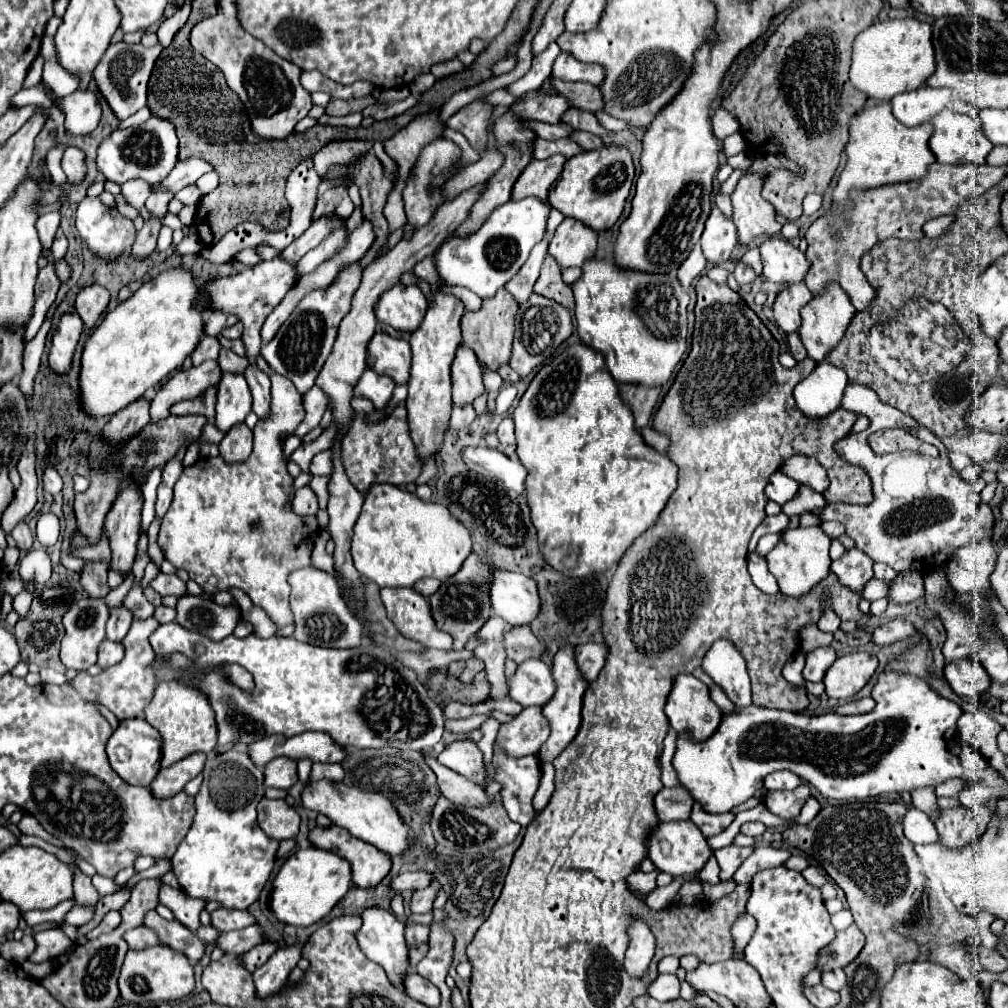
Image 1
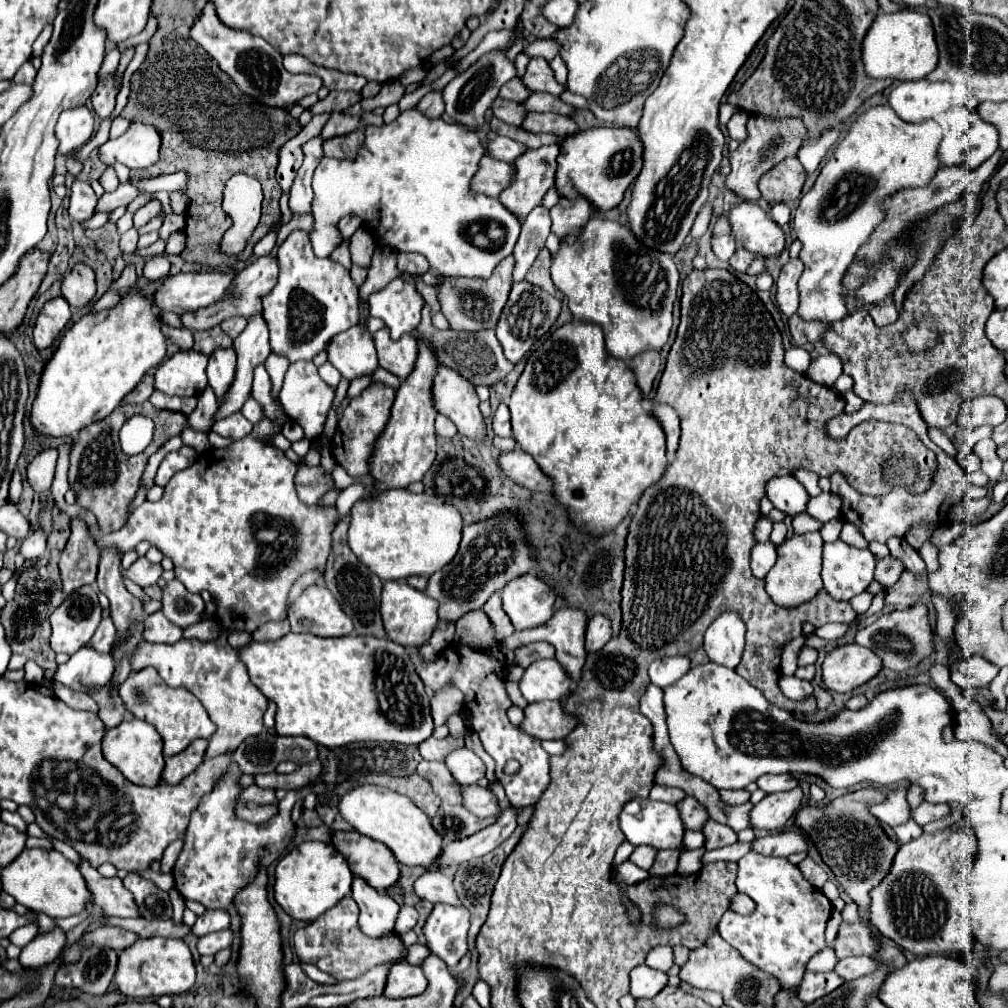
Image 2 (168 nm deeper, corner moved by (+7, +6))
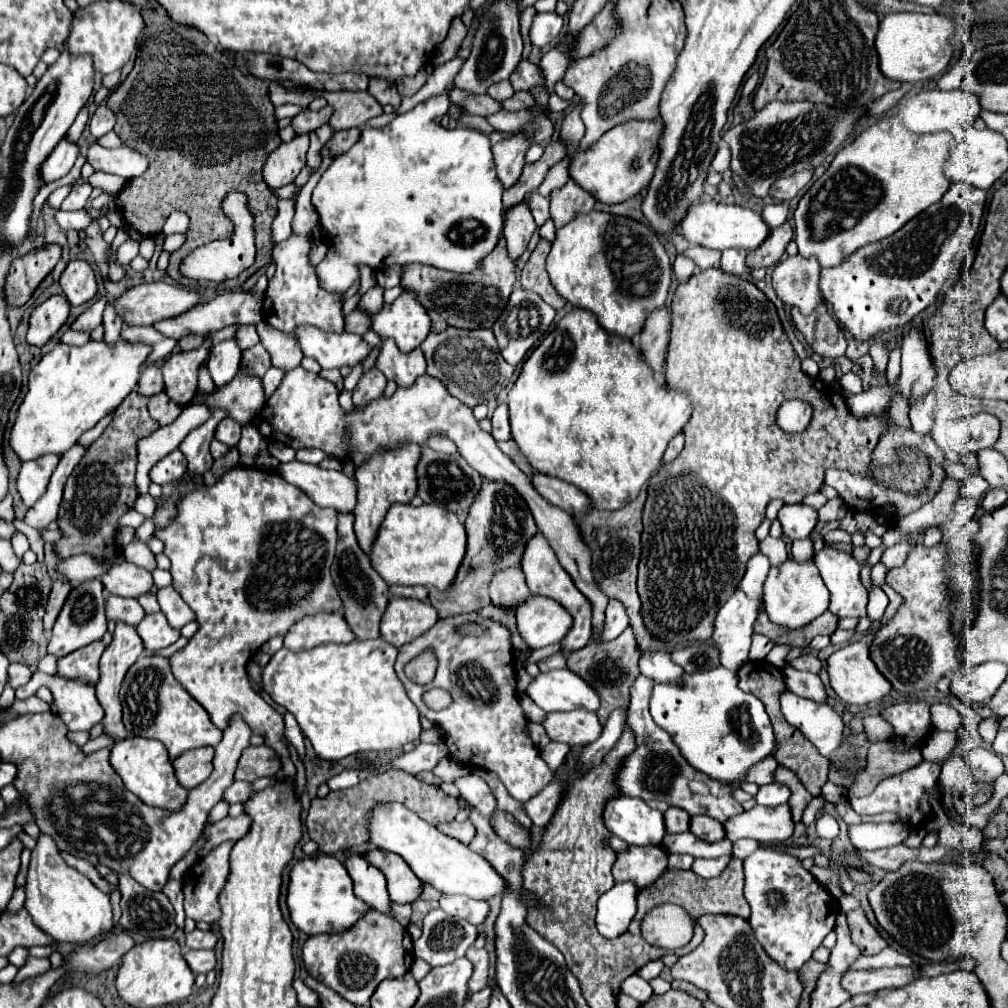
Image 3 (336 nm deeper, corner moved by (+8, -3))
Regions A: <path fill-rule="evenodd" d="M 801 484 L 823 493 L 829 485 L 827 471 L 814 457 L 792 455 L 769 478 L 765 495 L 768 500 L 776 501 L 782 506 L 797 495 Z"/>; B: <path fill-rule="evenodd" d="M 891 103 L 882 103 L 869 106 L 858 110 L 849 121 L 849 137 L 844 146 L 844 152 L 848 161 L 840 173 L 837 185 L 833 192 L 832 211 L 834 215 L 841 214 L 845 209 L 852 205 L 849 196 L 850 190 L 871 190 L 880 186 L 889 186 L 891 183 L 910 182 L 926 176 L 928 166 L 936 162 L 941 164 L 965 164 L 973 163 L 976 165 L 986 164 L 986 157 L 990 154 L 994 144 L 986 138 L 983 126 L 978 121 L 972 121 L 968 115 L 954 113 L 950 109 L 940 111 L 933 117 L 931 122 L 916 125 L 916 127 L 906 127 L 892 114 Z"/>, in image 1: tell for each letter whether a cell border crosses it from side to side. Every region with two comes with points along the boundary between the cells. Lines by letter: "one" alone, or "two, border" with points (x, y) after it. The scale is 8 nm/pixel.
A: two, border (778, 470), (781, 470), (800, 484)
B: two, border (931, 122), (932, 131), (927, 146), (935, 161)

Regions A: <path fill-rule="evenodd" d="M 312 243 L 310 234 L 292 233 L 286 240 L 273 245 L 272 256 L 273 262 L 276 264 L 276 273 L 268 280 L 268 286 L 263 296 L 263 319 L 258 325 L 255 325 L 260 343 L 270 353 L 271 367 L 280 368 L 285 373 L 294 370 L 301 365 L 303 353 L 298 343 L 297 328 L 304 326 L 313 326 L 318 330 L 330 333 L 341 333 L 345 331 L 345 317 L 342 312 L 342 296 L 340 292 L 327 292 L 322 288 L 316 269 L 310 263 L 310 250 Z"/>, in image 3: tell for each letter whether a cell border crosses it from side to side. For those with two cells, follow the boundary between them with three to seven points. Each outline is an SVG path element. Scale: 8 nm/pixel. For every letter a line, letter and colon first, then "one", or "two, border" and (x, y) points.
A: two, border (263, 319), (276, 329), (288, 333), (297, 342)

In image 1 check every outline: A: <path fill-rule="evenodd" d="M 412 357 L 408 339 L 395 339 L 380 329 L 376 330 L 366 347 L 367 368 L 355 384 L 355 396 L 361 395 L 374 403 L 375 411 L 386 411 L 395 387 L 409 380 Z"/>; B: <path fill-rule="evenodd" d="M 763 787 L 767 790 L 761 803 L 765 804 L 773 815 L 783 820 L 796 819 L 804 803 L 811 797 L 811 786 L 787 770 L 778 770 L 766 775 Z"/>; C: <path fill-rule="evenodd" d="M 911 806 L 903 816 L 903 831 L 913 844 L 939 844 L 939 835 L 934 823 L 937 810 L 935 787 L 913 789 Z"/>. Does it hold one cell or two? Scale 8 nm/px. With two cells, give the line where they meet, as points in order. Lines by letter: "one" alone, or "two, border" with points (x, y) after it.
A: two, border (367, 368), (372, 367), (379, 374), (390, 378), (396, 385)
B: two, border (803, 782), (792, 789), (767, 790)
C: two, border (911, 806), (919, 808), (933, 820)

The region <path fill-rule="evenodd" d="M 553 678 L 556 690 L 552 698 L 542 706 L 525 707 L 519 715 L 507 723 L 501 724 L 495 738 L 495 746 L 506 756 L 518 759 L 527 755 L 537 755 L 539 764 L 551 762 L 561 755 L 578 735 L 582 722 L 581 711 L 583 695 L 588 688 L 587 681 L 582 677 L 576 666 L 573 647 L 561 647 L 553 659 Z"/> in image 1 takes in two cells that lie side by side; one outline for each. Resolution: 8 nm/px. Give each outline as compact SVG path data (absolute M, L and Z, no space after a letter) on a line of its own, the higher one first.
M568 645L561 647L555 659L553 659L553 678L555 679L556 690L552 698L542 706L542 715L548 721L550 736L538 751L539 764L551 762L555 757L561 755L574 741L575 735L578 735L579 727L582 722L581 711L583 706L583 695L588 688L587 681L582 677L576 666L573 647Z
M525 707L514 719L500 725L494 745L506 756L518 759L537 755L549 736L549 724L541 707Z

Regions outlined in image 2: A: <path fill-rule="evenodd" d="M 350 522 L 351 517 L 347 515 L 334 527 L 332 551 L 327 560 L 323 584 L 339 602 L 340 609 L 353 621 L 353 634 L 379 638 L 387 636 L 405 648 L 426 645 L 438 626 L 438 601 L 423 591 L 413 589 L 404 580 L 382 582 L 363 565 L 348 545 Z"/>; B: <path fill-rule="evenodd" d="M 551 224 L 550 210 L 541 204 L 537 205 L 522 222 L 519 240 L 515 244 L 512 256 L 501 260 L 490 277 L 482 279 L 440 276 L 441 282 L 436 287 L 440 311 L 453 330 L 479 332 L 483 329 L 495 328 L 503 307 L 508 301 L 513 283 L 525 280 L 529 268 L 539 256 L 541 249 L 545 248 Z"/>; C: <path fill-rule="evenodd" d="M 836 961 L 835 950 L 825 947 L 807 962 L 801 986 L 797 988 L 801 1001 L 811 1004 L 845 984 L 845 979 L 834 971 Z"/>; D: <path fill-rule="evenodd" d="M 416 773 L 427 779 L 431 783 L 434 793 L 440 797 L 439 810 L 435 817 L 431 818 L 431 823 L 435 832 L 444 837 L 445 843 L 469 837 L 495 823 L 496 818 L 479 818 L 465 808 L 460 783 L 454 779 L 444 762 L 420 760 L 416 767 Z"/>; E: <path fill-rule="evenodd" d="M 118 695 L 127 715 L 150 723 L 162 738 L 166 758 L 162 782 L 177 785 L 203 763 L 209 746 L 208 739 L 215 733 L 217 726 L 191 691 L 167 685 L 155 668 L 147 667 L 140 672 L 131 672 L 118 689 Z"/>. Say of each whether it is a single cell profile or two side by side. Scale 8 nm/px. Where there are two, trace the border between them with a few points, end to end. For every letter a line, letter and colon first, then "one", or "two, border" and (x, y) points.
A: two, border (383, 582), (381, 585), (379, 612), (386, 635)
B: two, border (513, 255), (514, 266), (511, 270), (511, 278), (514, 281)
C: two, border (806, 970), (820, 971), (833, 970)
D: one
E: two, border (207, 739), (197, 738), (183, 750), (166, 758)

